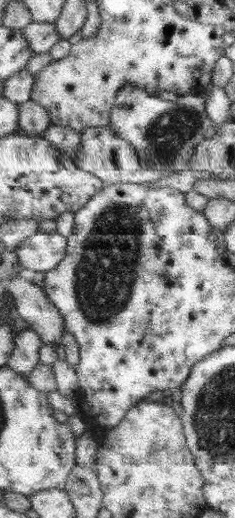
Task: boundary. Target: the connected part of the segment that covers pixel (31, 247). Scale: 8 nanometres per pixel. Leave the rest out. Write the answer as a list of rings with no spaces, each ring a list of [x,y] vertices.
[[[37,232],[33,237],[25,239],[17,254],[23,268],[46,273],[65,260],[68,250],[68,237],[59,232]]]

